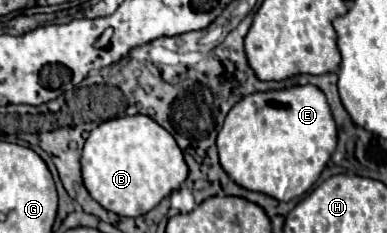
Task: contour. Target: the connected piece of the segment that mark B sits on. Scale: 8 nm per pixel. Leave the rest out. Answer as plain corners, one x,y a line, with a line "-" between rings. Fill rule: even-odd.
147,115
121,117
91,131
81,155
83,183
89,195
107,211
141,217
187,179
187,165
175,139

